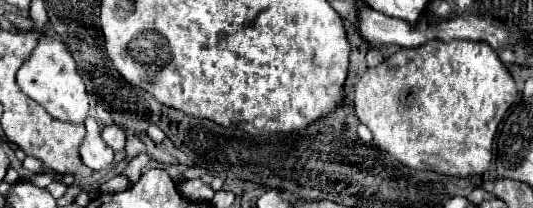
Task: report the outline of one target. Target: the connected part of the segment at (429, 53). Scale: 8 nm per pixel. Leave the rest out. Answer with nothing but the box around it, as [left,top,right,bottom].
[354,42,516,176]

